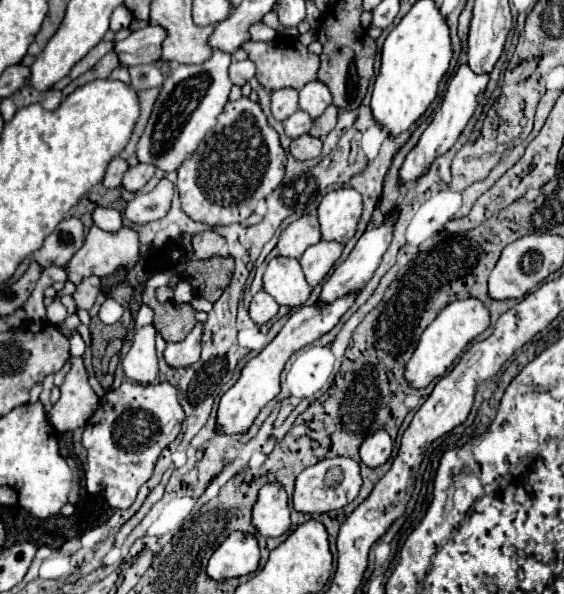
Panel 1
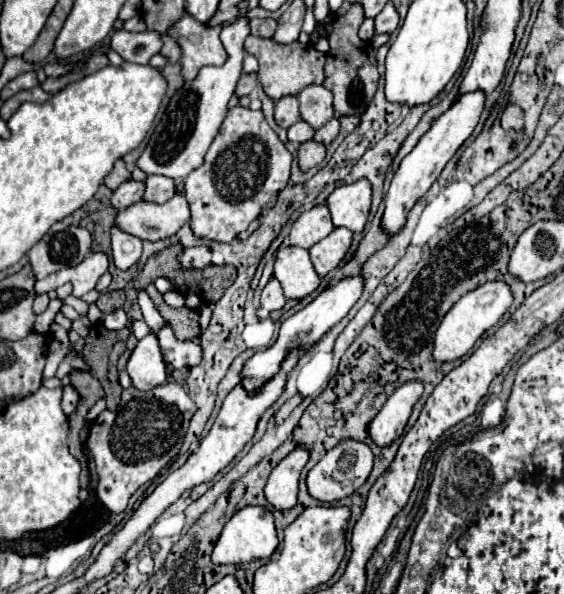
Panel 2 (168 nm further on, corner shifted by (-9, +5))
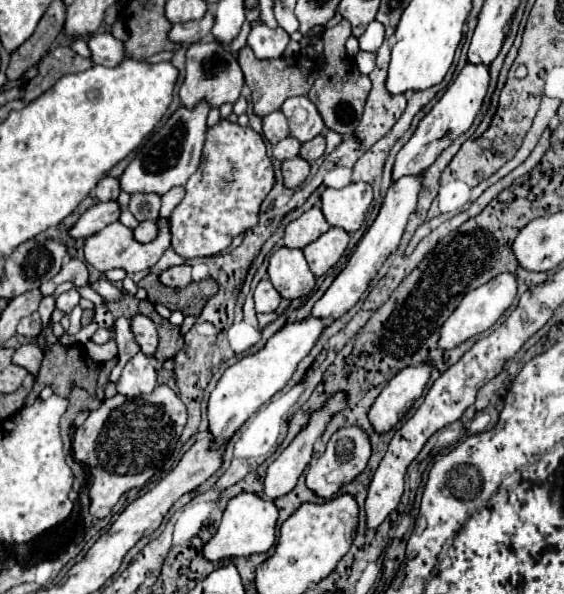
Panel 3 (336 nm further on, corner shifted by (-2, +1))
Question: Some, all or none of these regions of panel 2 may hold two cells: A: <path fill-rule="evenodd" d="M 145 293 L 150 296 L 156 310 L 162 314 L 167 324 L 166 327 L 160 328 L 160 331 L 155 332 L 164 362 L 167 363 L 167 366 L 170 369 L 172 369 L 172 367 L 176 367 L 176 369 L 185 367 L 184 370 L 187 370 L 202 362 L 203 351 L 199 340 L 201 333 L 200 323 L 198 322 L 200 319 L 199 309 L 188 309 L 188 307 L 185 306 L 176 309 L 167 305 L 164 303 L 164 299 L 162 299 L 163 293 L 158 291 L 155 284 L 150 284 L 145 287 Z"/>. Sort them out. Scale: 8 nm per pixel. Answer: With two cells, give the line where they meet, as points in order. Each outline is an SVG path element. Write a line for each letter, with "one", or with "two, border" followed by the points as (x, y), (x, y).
A: two, border (167, 323), (174, 334), (182, 340), (198, 338)

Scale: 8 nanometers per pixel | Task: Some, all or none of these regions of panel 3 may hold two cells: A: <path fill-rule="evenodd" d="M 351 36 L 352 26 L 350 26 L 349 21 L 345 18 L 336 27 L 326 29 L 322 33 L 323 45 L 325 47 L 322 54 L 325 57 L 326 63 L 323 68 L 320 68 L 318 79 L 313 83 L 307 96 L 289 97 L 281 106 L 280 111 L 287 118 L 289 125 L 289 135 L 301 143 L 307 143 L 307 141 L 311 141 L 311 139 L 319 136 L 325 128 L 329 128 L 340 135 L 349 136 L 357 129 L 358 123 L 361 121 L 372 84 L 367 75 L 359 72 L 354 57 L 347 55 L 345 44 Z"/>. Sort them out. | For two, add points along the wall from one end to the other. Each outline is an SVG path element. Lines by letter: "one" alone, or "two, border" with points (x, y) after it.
A: two, border (306, 97), (316, 108), (325, 127)

